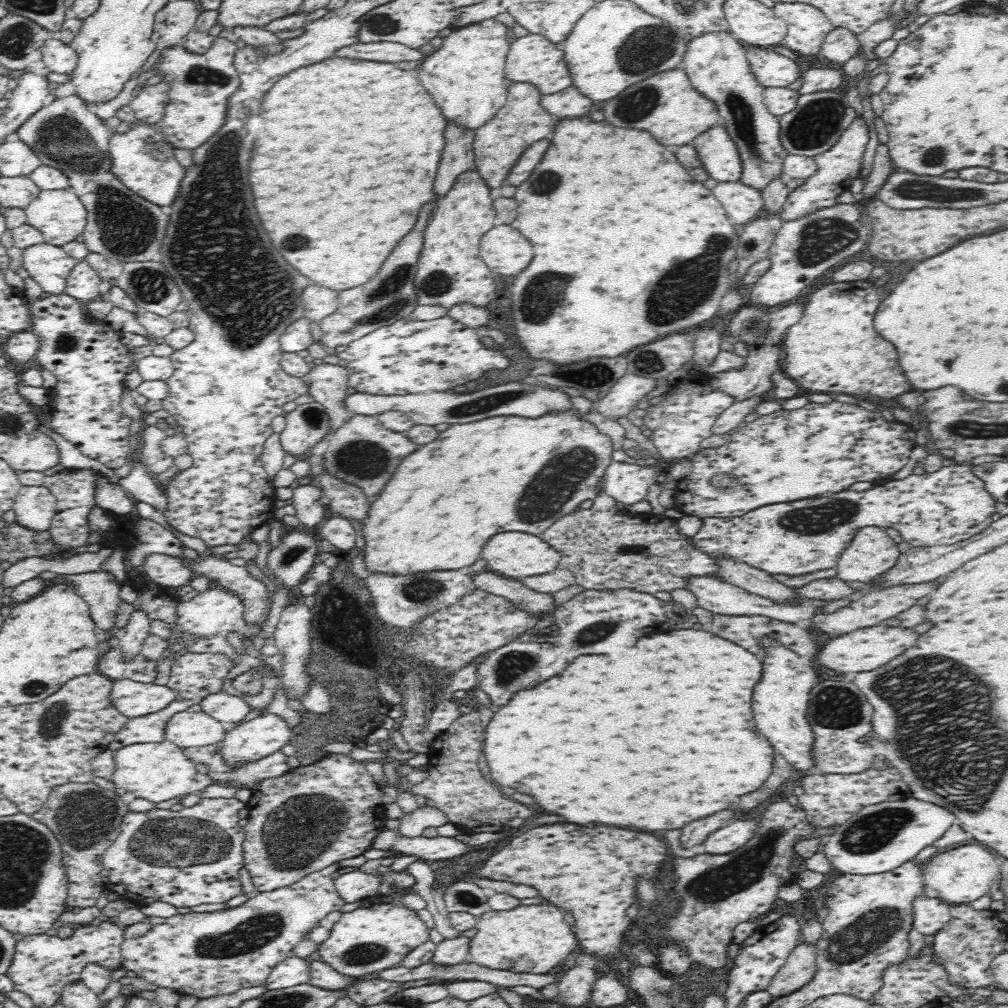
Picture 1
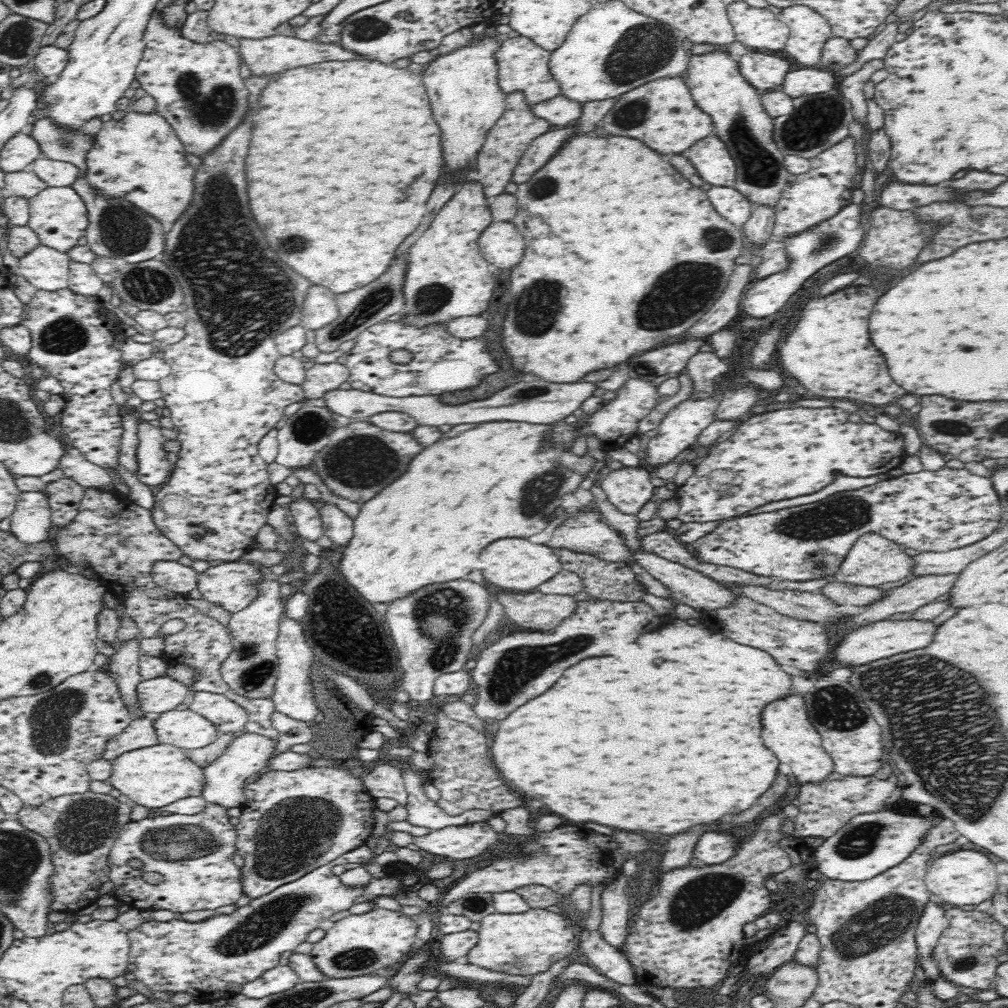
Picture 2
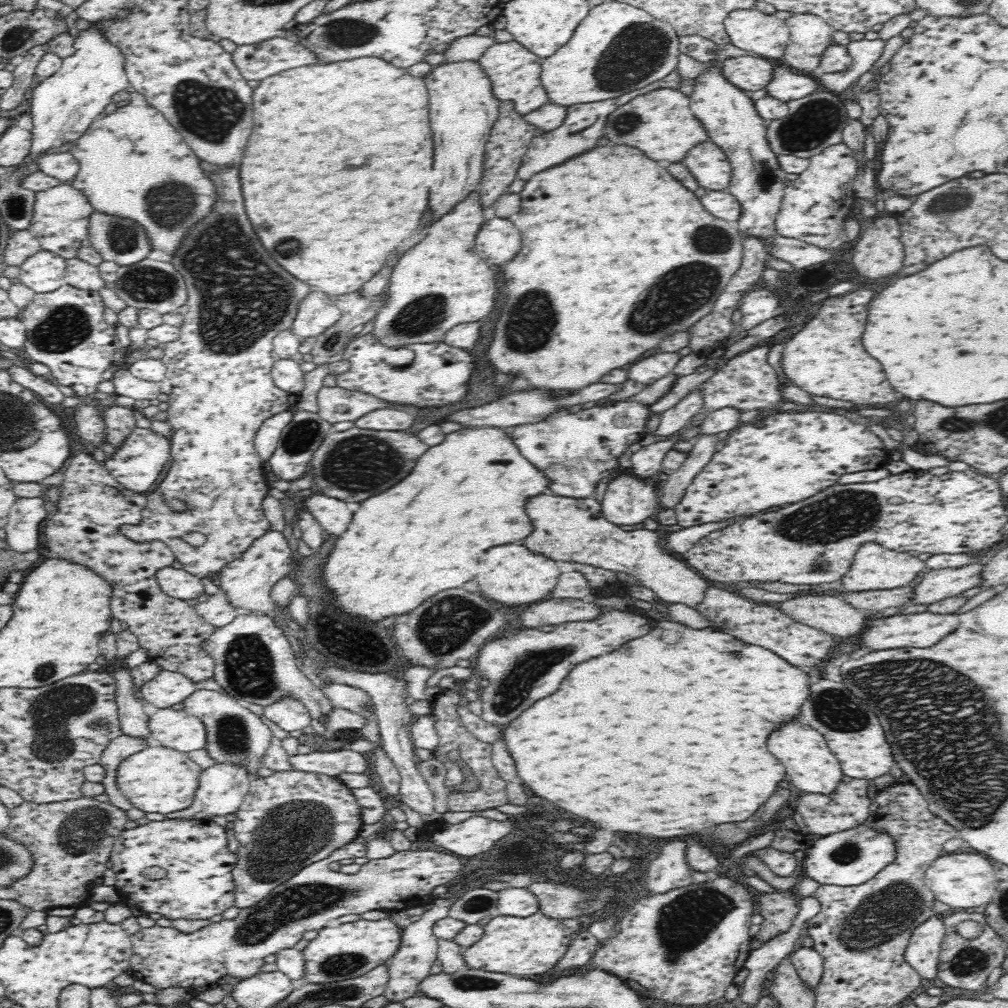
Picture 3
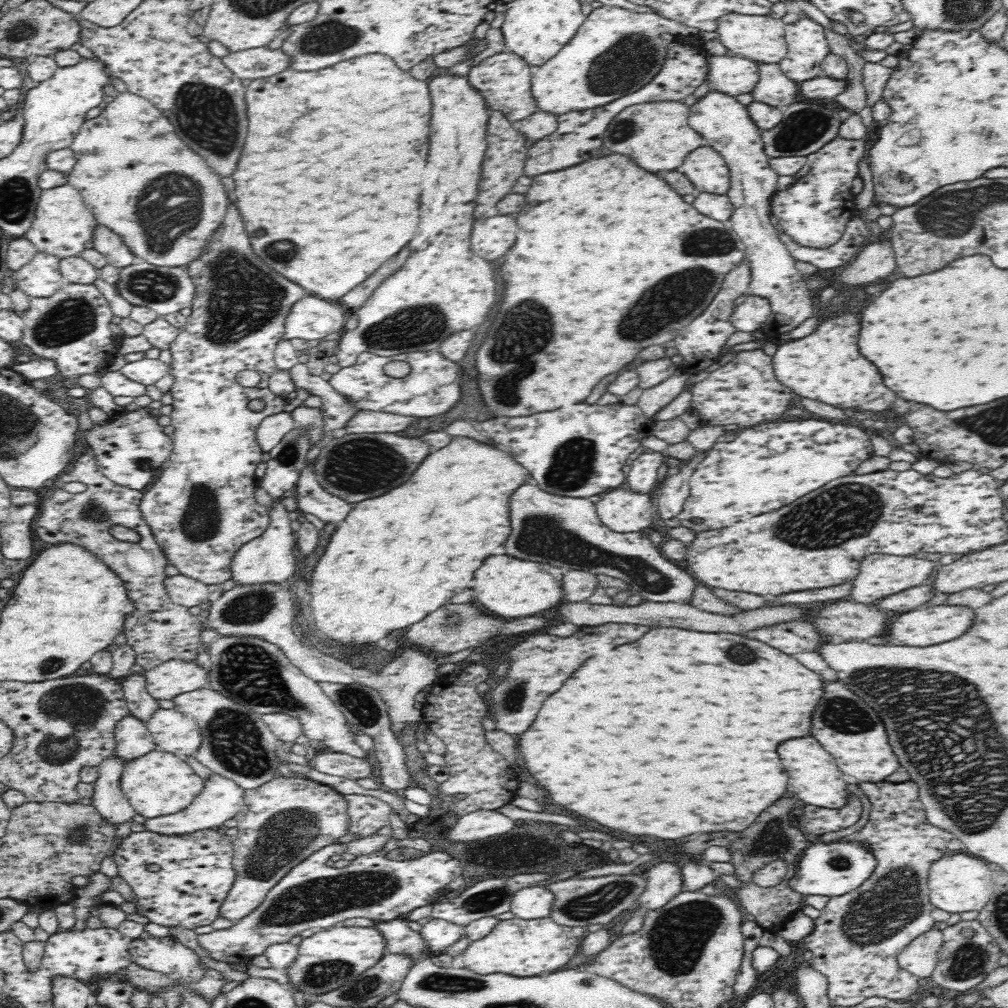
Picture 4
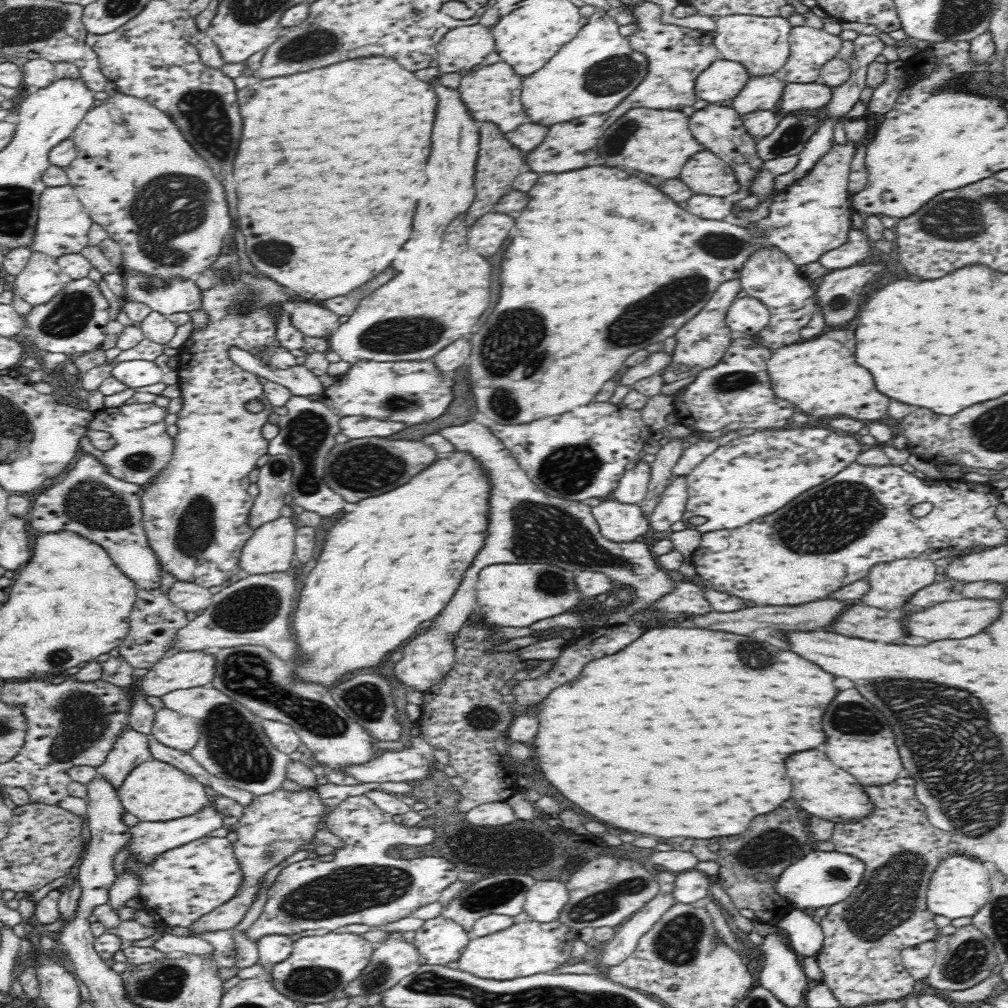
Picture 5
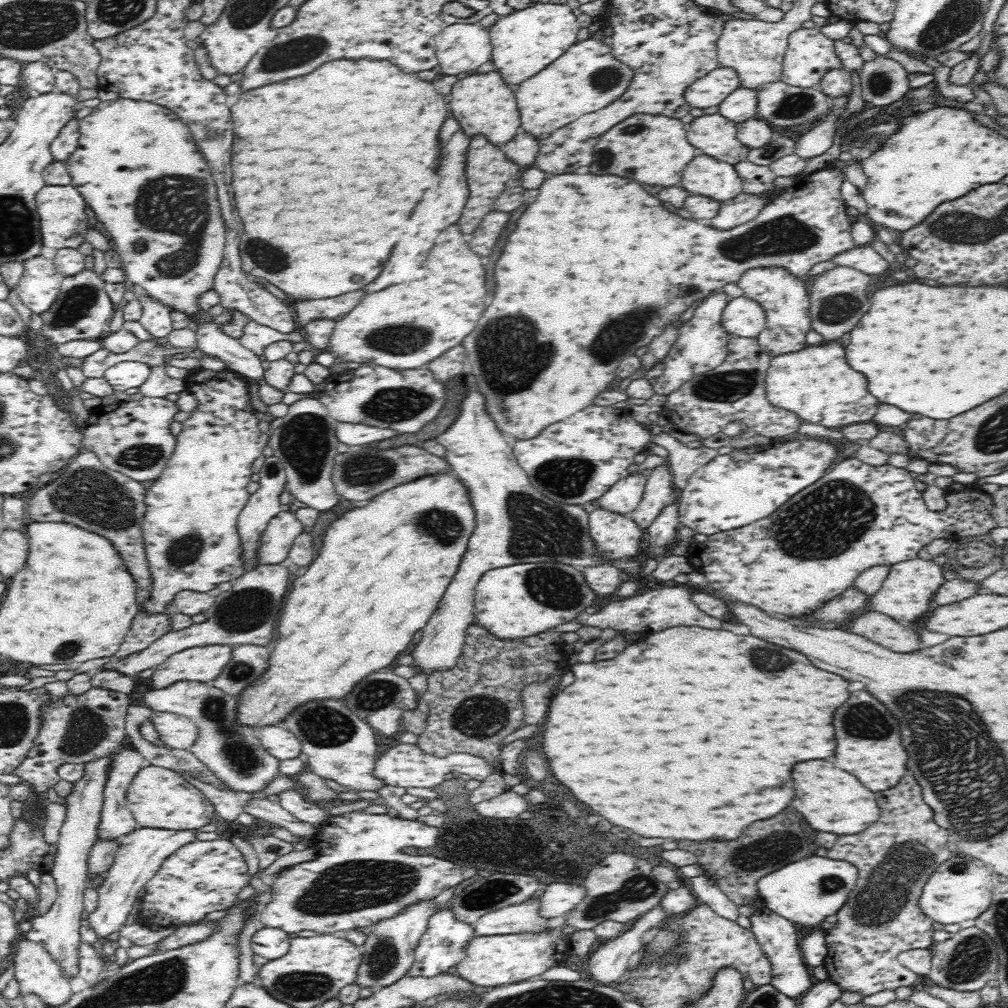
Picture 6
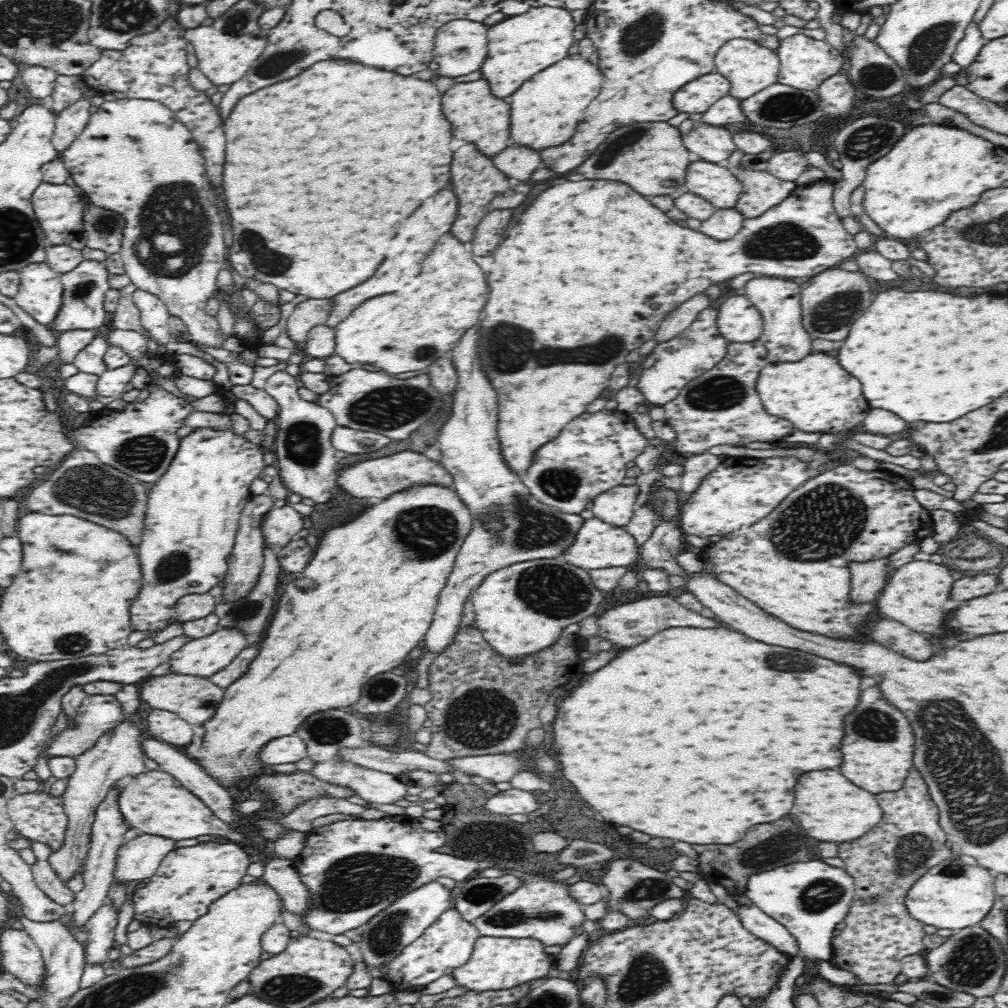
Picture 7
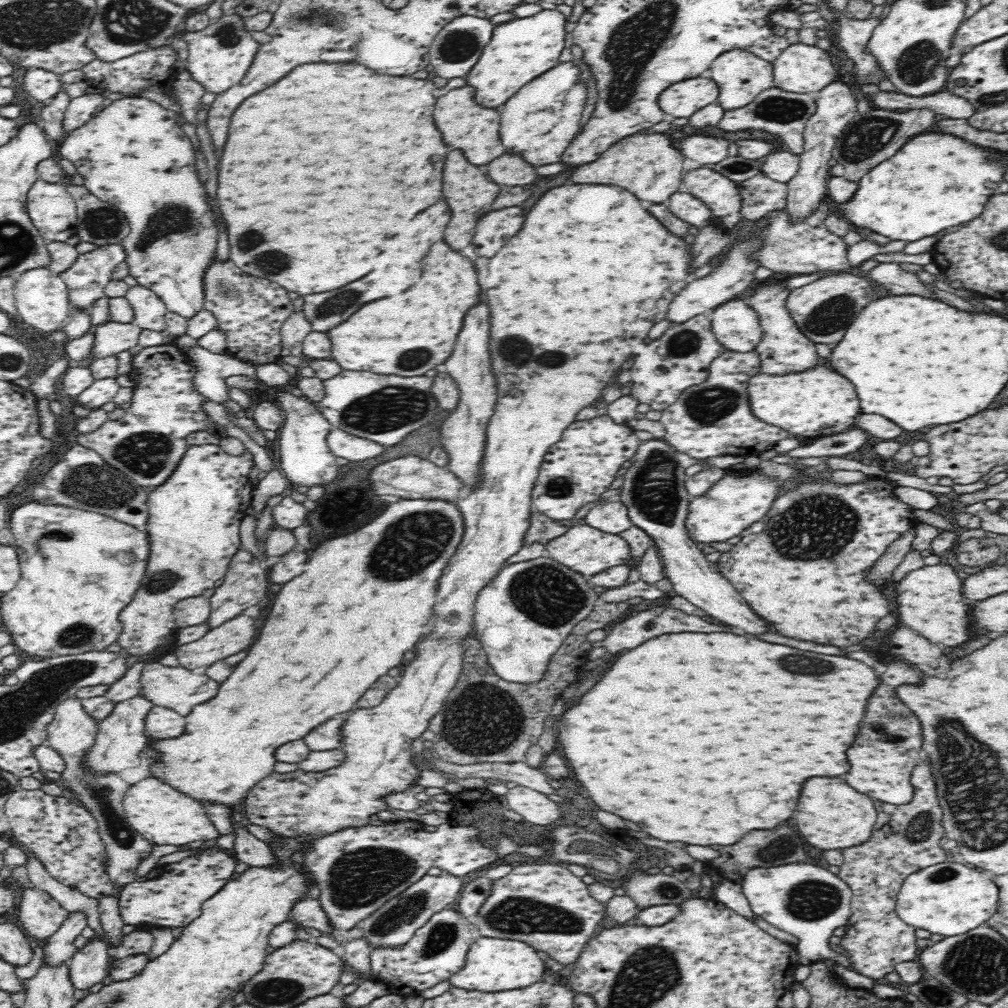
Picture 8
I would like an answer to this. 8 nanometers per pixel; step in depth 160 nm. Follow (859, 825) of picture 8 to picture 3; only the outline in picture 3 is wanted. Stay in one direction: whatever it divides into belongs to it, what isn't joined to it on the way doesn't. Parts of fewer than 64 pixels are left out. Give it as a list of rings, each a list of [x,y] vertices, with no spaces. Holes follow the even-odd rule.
[[[798,718],[778,726],[768,738],[768,750],[786,766],[790,783],[806,793],[826,794],[834,792],[836,784],[843,776],[840,761],[832,754],[824,735],[802,724]]]

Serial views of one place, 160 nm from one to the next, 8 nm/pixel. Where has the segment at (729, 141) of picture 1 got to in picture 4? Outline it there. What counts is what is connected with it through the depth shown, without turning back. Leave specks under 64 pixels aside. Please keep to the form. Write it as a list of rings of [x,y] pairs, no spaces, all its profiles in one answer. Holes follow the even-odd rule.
[[[711,146],[692,150],[678,172],[686,174],[699,193],[727,194],[730,188],[728,166],[721,154]]]

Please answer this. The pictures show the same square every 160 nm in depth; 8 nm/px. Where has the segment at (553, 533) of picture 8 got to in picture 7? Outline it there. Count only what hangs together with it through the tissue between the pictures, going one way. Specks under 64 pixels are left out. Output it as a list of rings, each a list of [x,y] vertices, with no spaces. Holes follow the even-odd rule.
[[[470,328],[452,352],[458,383],[452,416],[437,437],[437,445],[442,453],[440,463],[451,472],[453,487],[473,518],[472,532],[468,533],[460,548],[454,570],[440,593],[434,618],[421,645],[424,652],[435,652],[437,656],[454,644],[456,633],[461,627],[464,602],[471,596],[473,588],[480,586],[489,574],[517,562],[561,558],[576,540],[585,521],[579,514],[566,513],[540,503],[523,483],[522,475],[508,466],[501,453],[497,434],[497,393],[480,368],[476,342],[478,328]],[[492,521],[502,523],[502,528],[487,528],[487,524]]]

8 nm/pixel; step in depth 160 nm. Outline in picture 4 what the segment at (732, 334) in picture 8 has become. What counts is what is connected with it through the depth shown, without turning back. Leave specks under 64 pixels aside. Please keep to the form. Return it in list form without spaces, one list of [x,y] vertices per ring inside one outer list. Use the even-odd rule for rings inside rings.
[[[747,295],[742,304],[732,310],[731,323],[740,332],[754,332],[766,328],[771,316],[771,304],[767,298]]]

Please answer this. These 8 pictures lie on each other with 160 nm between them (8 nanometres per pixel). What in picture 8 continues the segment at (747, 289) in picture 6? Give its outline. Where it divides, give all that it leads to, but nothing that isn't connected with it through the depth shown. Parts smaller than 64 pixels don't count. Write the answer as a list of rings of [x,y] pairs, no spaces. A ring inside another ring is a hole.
[[[784,279],[779,283],[771,282],[758,286],[751,296],[742,297],[743,301],[758,313],[759,323],[763,328],[762,340],[755,348],[761,358],[762,373],[784,375],[790,372],[803,372],[816,366],[820,360],[814,347],[816,343],[800,330],[786,306],[791,290]]]

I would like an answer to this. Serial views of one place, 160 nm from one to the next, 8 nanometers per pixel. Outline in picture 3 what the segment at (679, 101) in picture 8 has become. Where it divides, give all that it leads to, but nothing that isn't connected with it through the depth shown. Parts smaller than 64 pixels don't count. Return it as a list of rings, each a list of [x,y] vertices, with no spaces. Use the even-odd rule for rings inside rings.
[[[754,54],[729,58],[722,63],[726,80],[742,90],[756,92],[768,88],[776,66],[770,58]]]

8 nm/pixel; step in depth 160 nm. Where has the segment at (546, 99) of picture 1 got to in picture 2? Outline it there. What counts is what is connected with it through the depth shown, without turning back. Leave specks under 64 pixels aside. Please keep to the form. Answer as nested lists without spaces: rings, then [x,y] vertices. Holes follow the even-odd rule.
[[[560,94],[550,100],[544,100],[544,102],[531,105],[531,109],[534,114],[547,120],[550,124],[564,126],[564,124],[570,124],[572,120],[580,118],[580,112],[583,109],[582,104],[574,102],[574,100],[570,102],[570,98]]]

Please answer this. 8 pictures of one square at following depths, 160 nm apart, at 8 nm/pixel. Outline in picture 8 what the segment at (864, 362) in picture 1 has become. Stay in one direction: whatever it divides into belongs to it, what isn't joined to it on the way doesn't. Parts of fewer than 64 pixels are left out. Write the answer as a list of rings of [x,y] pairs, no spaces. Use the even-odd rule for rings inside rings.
[[[826,366],[784,375],[760,372],[749,381],[748,395],[752,412],[760,420],[788,431],[791,436],[820,438],[840,434],[848,431],[860,414],[854,384]]]

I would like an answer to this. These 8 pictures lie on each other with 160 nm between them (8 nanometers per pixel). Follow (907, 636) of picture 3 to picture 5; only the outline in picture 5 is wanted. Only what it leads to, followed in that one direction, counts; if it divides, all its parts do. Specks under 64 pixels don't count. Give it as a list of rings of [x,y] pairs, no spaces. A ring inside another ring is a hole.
[[[956,600],[956,602],[942,602],[932,608],[926,608],[922,612],[916,612],[906,618],[906,630],[912,636],[926,638],[930,642],[946,640],[946,638],[968,638],[978,632],[982,632],[994,618],[1000,614],[1000,602],[998,600]]]

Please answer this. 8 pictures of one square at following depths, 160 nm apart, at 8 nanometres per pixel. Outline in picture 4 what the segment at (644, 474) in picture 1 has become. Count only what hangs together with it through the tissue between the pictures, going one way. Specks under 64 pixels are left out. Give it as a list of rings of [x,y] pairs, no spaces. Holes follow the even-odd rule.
[[[626,485],[606,491],[601,498],[595,504],[597,515],[610,530],[618,533],[649,528],[657,511],[650,493],[632,490]]]

